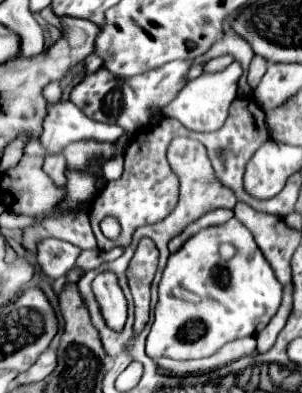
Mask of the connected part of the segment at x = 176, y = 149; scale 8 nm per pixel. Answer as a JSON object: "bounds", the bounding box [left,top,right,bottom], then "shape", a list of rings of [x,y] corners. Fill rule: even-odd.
{"bounds":[141,138,237,268],"shape":[[[174,138],[167,152],[167,159],[173,172],[179,176],[181,180],[181,198],[175,206],[175,210],[161,222],[153,224],[153,226],[141,226],[141,238],[151,238],[155,240],[157,246],[161,246],[161,268],[165,268],[167,264],[167,258],[169,258],[169,240],[173,238],[171,232],[175,232],[175,236],[179,232],[183,232],[183,228],[187,224],[191,224],[193,220],[197,220],[203,212],[209,212],[211,208],[233,208],[237,204],[237,198],[235,194],[219,184],[215,178],[213,178],[213,168],[205,147],[197,142],[197,140],[191,140],[191,138]]]}

